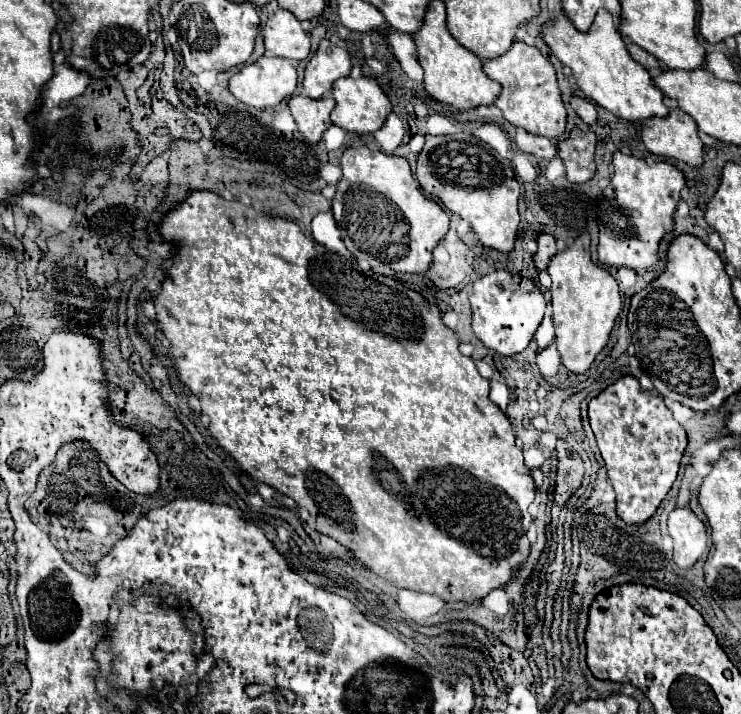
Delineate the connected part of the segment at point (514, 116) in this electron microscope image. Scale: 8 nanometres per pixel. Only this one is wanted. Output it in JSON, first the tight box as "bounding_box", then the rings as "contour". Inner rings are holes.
{"bounding_box":[484,40,566,138],"contour":[[[514,40],[512,48],[498,58],[484,62],[484,74],[502,84],[502,92],[496,98],[496,106],[502,110],[504,118],[524,128],[530,134],[546,138],[562,138],[566,130],[566,108],[560,98],[560,88],[556,84],[554,66],[540,54],[538,48],[532,48],[520,40]]]}

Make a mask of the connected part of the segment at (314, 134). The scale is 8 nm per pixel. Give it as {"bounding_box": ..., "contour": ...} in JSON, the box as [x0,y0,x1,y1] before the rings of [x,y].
{"bounding_box":[288,96,334,142],"contour":[[[292,96],[288,100],[288,108],[298,124],[298,130],[306,136],[308,142],[318,142],[322,132],[332,124],[330,112],[334,108],[334,98],[308,98],[308,96]]]}

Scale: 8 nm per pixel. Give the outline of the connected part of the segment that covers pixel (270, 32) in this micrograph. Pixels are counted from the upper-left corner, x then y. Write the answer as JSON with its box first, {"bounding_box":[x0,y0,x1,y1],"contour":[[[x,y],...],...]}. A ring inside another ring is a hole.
{"bounding_box":[262,8,310,60],"contour":[[[278,8],[264,24],[262,36],[266,50],[274,56],[304,60],[310,54],[310,38],[302,30],[300,20],[288,10]]]}

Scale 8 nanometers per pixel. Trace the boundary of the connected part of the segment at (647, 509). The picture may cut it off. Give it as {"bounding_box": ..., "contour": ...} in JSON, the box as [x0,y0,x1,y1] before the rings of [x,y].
{"bounding_box":[588,374,686,524],"contour":[[[630,374],[622,376],[612,386],[602,390],[596,398],[592,398],[588,404],[588,414],[600,454],[608,468],[608,478],[616,490],[618,516],[628,524],[642,524],[656,512],[656,508],[672,488],[672,482],[676,480],[678,464],[686,450],[686,432],[672,418],[672,412],[668,410],[664,400],[656,394],[650,394],[648,390],[642,390],[640,382]]]}

